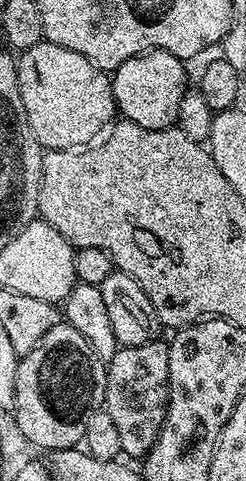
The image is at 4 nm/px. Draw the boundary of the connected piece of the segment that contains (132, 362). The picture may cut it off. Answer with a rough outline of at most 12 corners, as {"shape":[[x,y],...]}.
{"shape":[[168,344],[117,347],[104,408],[124,456],[158,442]]}

